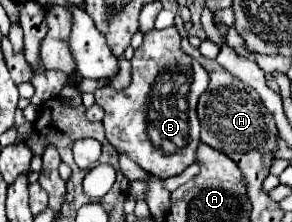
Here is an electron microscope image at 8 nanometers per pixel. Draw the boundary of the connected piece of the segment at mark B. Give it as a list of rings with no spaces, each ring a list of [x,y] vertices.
[[[176,27],[168,29],[152,29],[144,35],[144,43],[134,51],[132,57],[132,83],[124,91],[114,91],[100,87],[96,89],[96,103],[106,111],[104,129],[106,139],[120,155],[128,155],[134,163],[138,163],[144,171],[158,179],[168,179],[180,175],[188,165],[194,163],[194,153],[200,145],[200,123],[196,117],[198,97],[208,87],[206,69],[180,49],[180,35]]]

